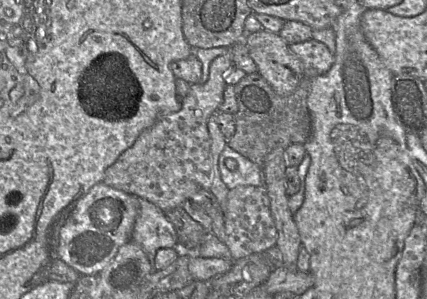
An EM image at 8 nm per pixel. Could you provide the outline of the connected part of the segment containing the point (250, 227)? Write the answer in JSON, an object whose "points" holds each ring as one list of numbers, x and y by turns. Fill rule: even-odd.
{"points":[[238,186,229,190,224,212,225,244,233,261,276,246,278,233,270,210,270,199,265,186]]}

